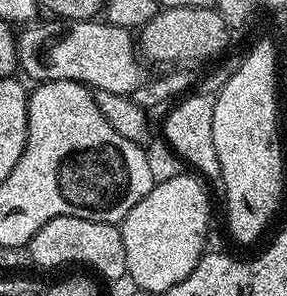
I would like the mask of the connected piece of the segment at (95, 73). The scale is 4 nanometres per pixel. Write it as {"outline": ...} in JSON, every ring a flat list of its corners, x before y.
{"outline":[[88,19,87,21,48,21,41,23,34,21,20,28,17,37,17,61,22,72,33,78,37,83,47,81,75,81,82,83,84,87,94,92,106,91,107,93,119,93,120,95,132,96,133,92,141,86,143,74,141,75,141,63,139,58,139,47,131,36,130,28,116,27,108,21]]}

